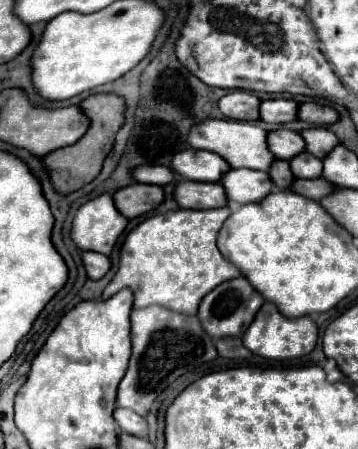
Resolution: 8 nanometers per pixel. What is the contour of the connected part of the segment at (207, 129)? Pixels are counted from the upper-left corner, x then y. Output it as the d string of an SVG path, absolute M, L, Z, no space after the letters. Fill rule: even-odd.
M208 119L192 129L192 133L188 135L188 143L194 149L206 149L206 151L218 153L234 169L246 167L246 169L256 169L256 171L268 171L272 167L272 163L276 161L274 153L268 149L268 133L262 127L244 123L244 121Z

